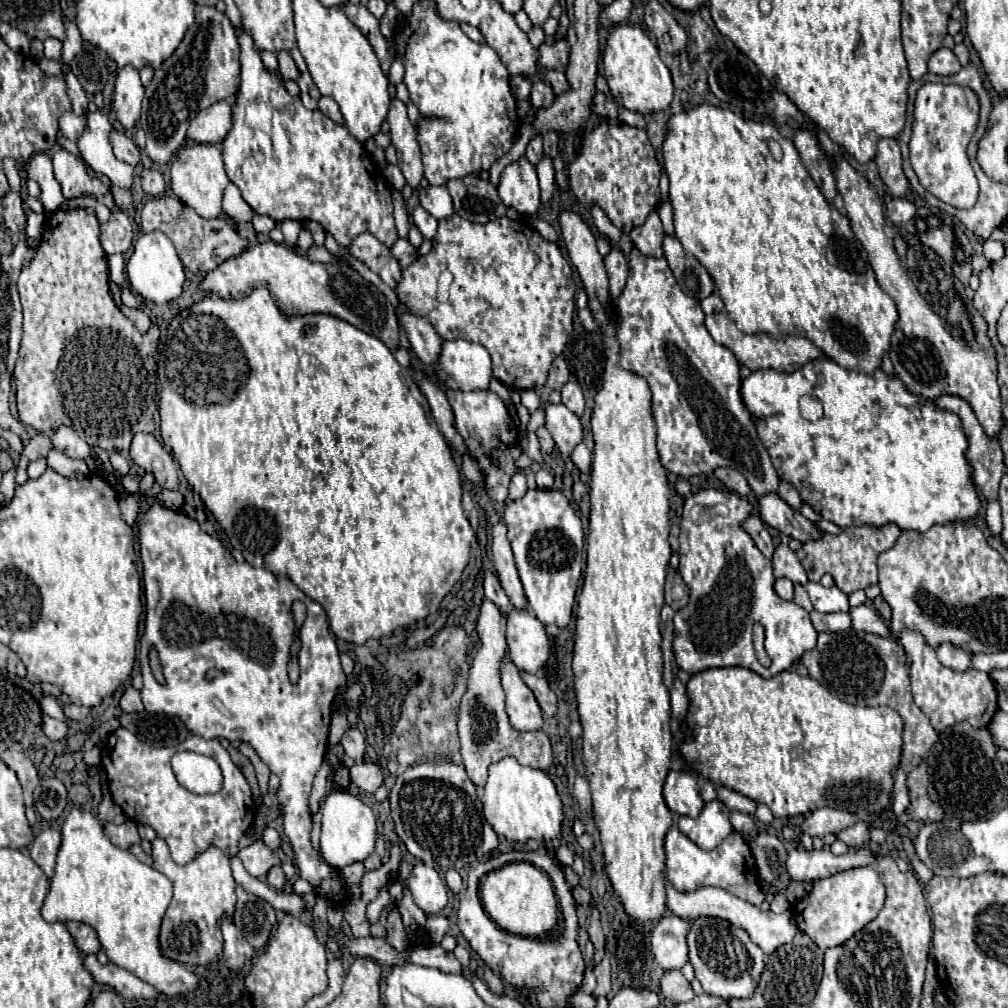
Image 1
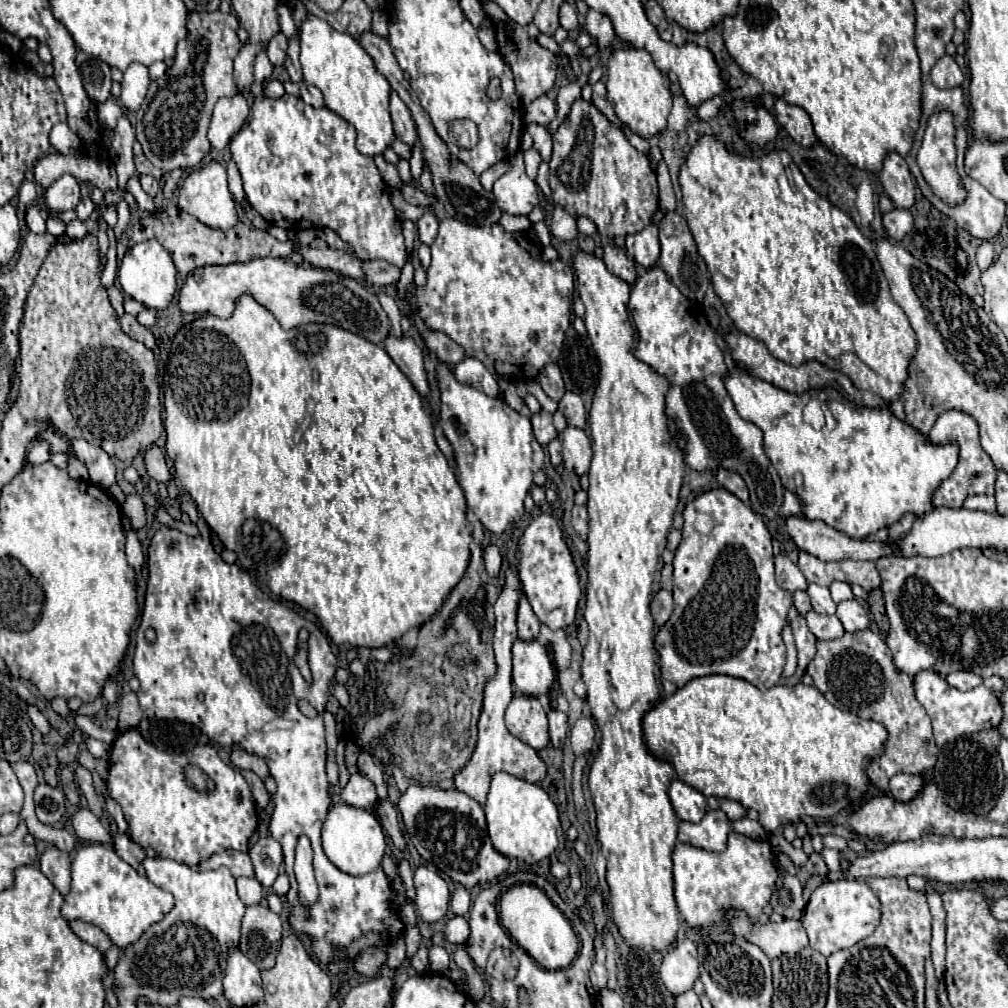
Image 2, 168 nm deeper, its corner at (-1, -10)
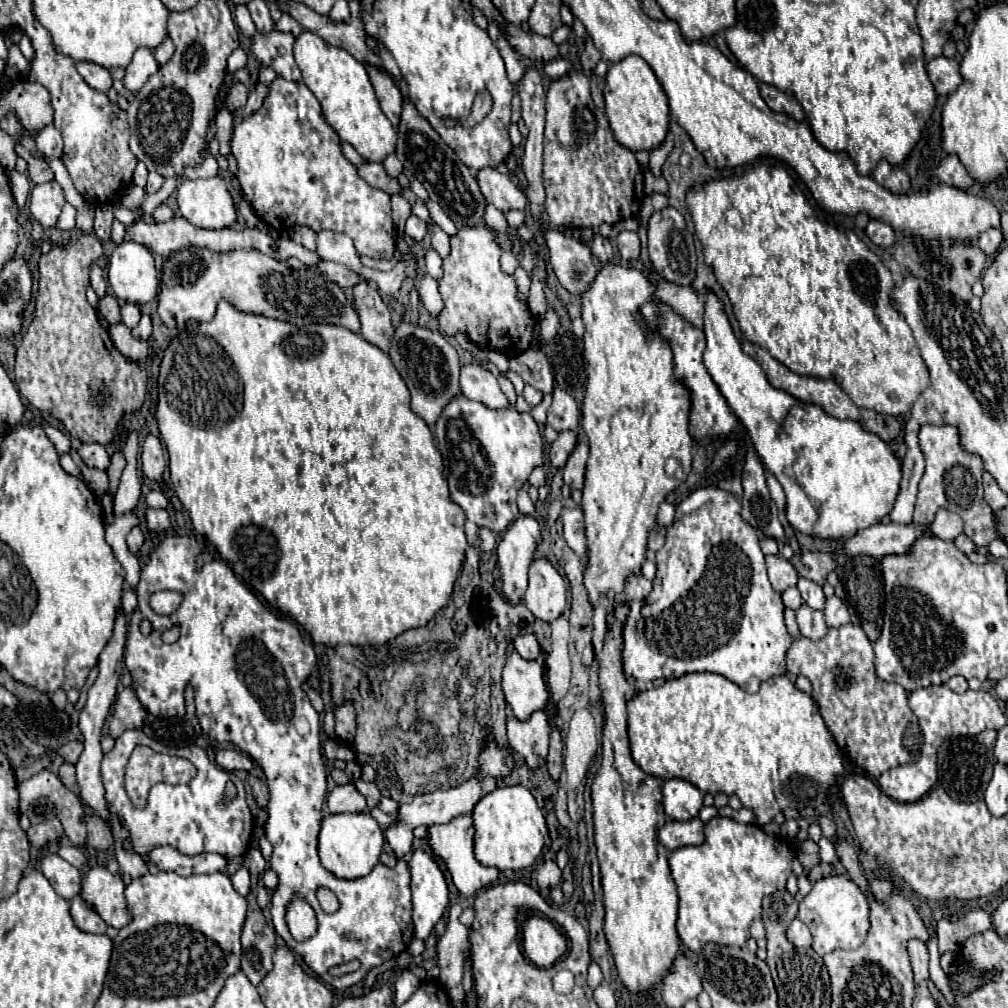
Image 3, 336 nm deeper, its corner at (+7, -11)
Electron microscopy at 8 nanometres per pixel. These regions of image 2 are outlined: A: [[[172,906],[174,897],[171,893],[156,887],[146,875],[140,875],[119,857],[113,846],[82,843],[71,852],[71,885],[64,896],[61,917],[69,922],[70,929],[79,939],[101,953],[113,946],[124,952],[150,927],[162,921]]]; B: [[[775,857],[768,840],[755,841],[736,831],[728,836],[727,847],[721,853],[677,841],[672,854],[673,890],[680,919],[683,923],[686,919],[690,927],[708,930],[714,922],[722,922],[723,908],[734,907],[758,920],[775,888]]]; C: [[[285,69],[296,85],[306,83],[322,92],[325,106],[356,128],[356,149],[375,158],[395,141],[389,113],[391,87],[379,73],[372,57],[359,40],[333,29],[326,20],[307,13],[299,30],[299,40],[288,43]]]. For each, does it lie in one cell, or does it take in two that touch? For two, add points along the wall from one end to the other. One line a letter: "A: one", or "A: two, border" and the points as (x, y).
A: two, border (69, 922), (79, 919), (97, 926), (109, 939), (112, 946)
B: one
C: two, border (299, 40), (298, 59), (305, 79)

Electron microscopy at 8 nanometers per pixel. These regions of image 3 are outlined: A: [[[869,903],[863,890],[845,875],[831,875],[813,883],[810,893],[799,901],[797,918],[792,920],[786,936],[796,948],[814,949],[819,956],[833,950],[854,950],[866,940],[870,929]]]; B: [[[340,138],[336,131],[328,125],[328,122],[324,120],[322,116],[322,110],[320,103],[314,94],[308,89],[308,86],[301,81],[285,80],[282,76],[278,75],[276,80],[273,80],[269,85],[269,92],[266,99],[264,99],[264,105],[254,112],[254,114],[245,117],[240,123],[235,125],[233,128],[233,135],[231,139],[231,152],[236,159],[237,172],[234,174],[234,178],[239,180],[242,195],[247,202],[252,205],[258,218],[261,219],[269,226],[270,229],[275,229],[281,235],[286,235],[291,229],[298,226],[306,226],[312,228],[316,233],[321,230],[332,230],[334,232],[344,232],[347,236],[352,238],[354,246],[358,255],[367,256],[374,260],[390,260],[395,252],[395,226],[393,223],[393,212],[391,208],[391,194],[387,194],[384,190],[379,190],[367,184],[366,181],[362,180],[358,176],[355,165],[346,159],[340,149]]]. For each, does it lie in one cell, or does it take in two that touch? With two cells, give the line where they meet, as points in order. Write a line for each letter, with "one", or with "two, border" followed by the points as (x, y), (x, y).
A: two, border (797, 916), (812, 934), (812, 946)
B: one

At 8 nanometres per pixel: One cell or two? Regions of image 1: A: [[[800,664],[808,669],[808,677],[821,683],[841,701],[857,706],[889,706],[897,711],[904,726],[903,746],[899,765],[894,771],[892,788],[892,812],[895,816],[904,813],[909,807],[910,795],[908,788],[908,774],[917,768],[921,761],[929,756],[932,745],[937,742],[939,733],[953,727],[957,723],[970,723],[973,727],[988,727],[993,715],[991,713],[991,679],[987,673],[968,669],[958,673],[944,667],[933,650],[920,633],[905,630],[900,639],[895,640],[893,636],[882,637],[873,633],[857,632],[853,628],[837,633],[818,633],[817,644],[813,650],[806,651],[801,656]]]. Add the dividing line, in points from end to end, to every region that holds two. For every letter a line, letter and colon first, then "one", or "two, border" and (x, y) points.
A: two, border (898, 640), (909, 667), (908, 682), (912, 699), (938, 733)

